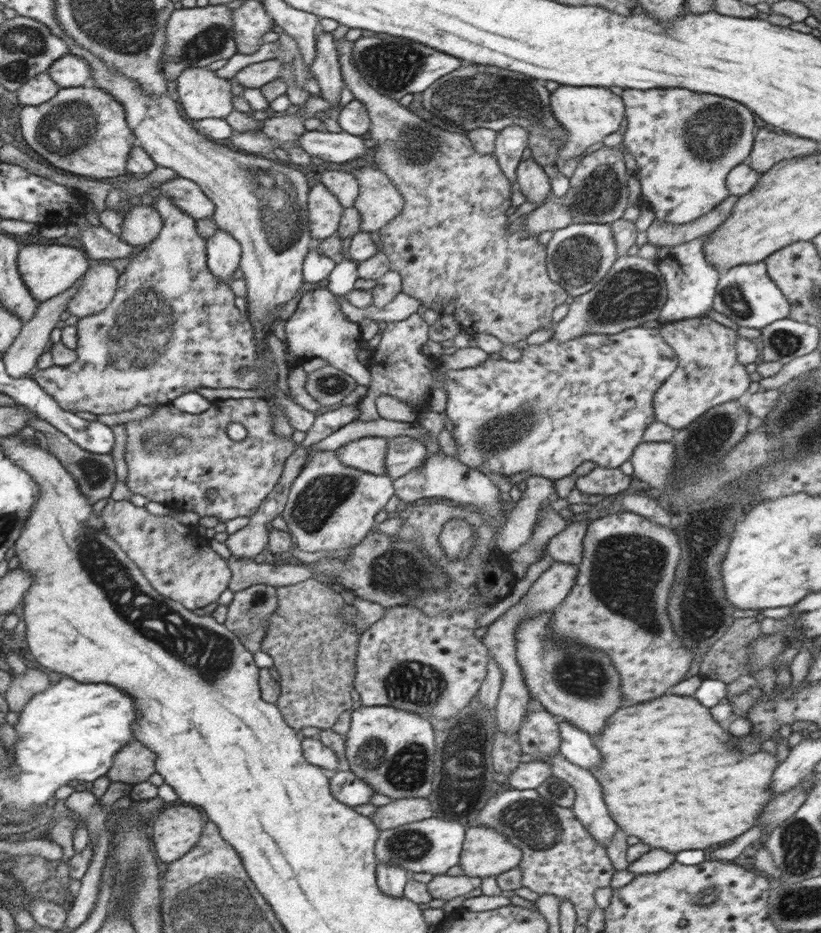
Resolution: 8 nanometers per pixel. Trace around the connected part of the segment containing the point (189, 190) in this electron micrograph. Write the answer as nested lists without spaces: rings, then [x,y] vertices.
[[[183,177],[172,178],[156,187],[152,186],[149,193],[154,198],[159,195],[170,198],[180,209],[196,220],[213,218],[215,214],[215,203],[211,197],[204,194],[195,181]]]

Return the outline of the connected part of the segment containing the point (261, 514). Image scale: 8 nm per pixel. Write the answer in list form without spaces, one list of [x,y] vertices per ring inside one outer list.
[[[294,430],[292,441],[297,444],[298,449],[286,459],[286,464],[284,465],[278,484],[276,484],[272,492],[262,501],[256,512],[249,517],[249,523],[244,528],[238,530],[238,532],[228,535],[225,544],[231,554],[236,558],[246,557],[248,559],[254,559],[260,552],[267,548],[270,527],[278,523],[279,517],[285,509],[290,487],[308,460],[308,448],[304,445],[305,437],[306,433],[302,432],[302,430]]]

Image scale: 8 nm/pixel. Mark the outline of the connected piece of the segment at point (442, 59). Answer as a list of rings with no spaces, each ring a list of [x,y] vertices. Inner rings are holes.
[[[375,33],[368,37],[361,36],[353,44],[352,62],[360,70],[360,74],[382,95],[398,100],[405,94],[424,92],[444,74],[460,66],[460,60],[448,54],[440,54],[424,44],[386,33]]]

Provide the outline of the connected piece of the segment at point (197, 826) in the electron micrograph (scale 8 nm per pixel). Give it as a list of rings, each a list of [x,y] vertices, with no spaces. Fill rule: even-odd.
[[[170,806],[160,810],[157,816],[152,826],[152,840],[162,863],[174,863],[194,850],[206,824],[194,806]]]

